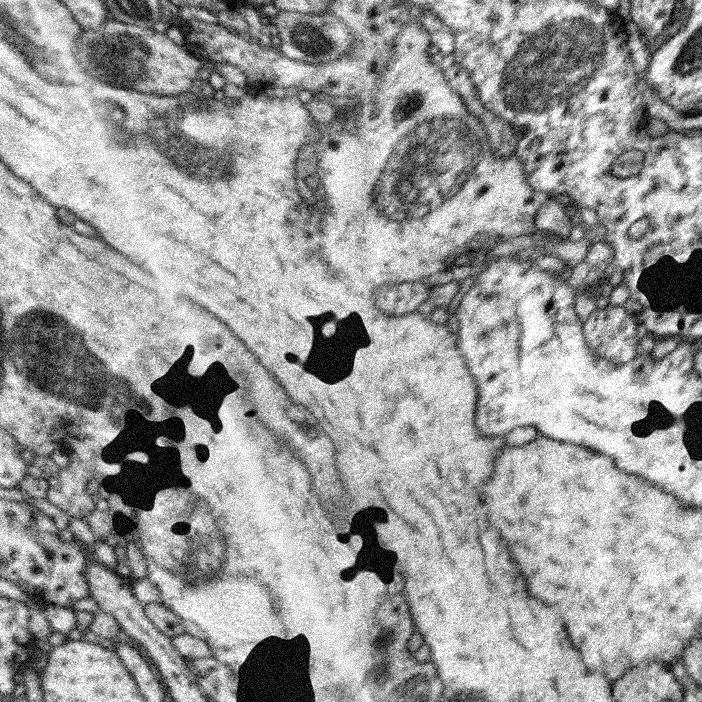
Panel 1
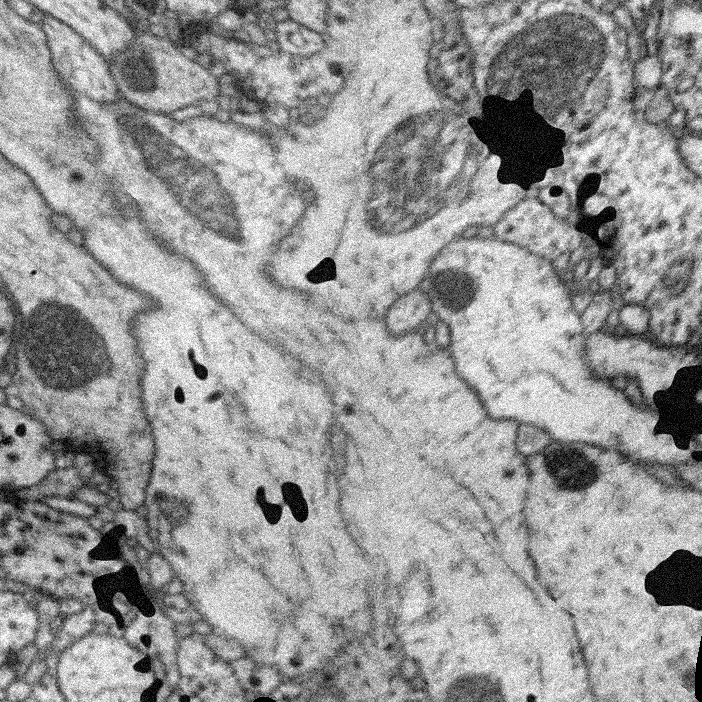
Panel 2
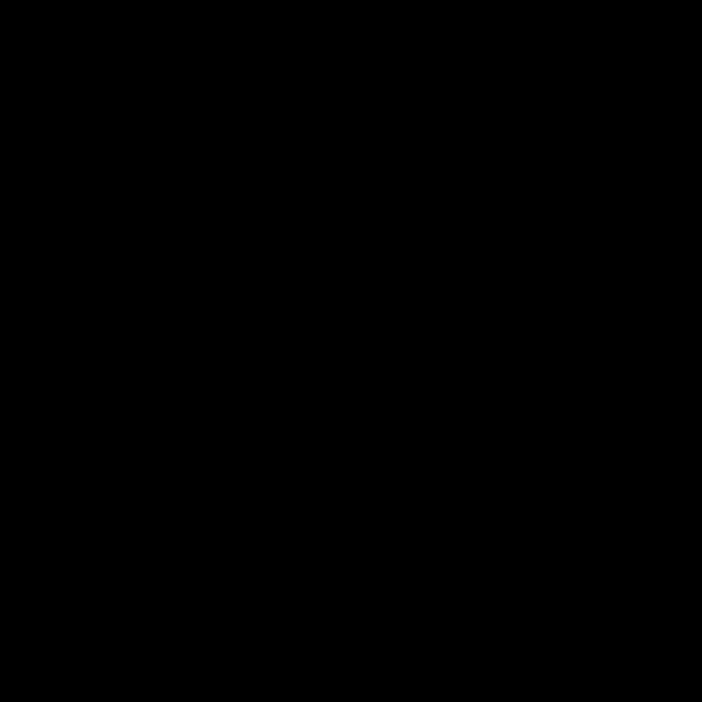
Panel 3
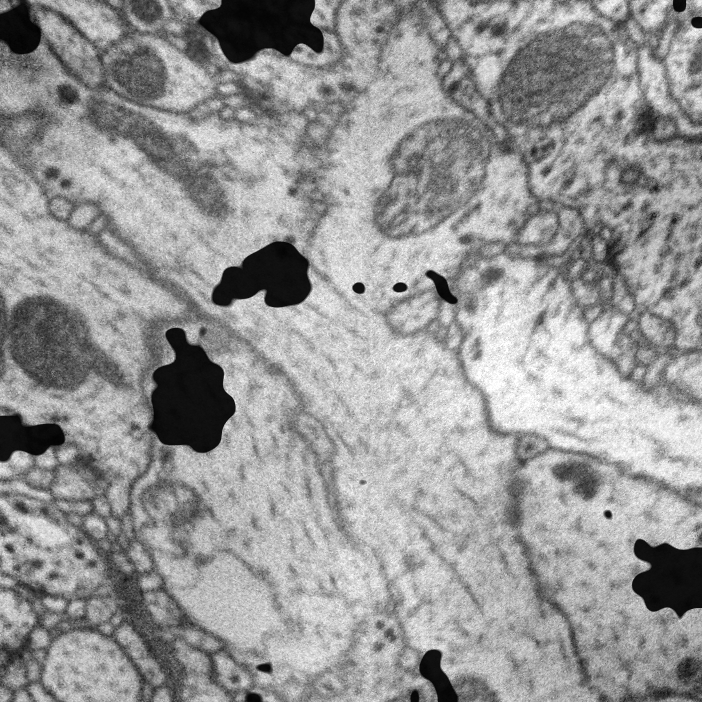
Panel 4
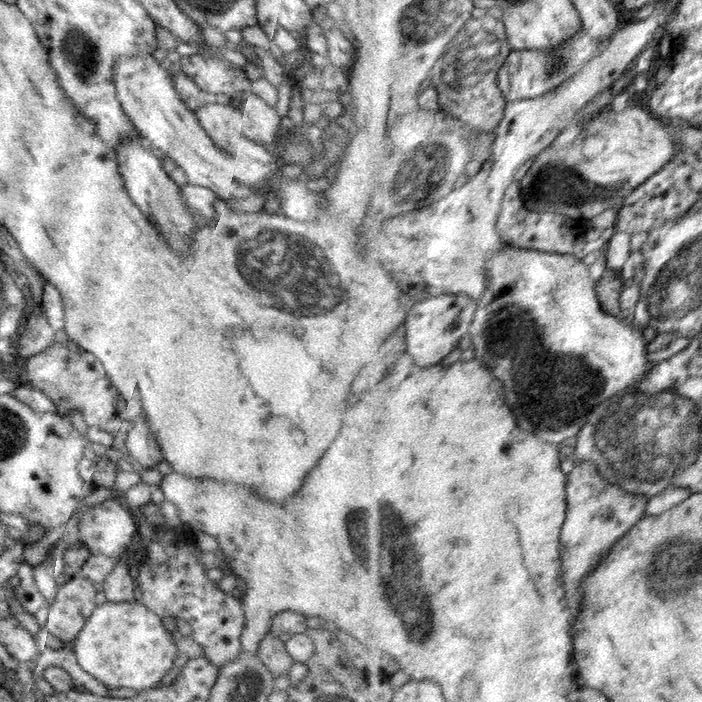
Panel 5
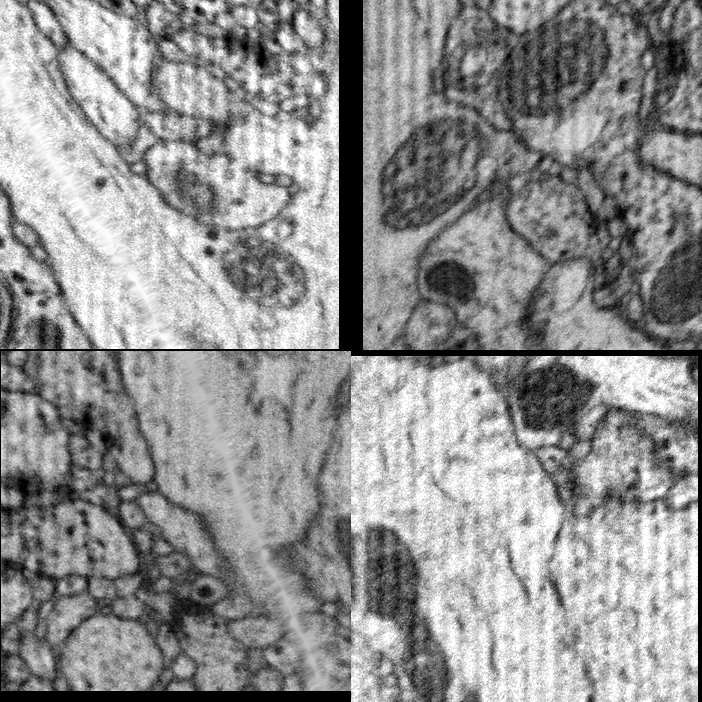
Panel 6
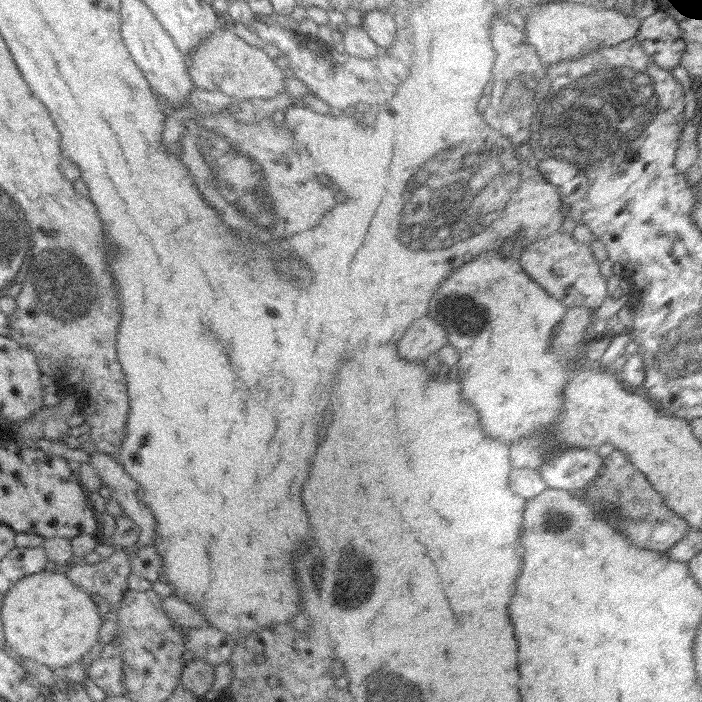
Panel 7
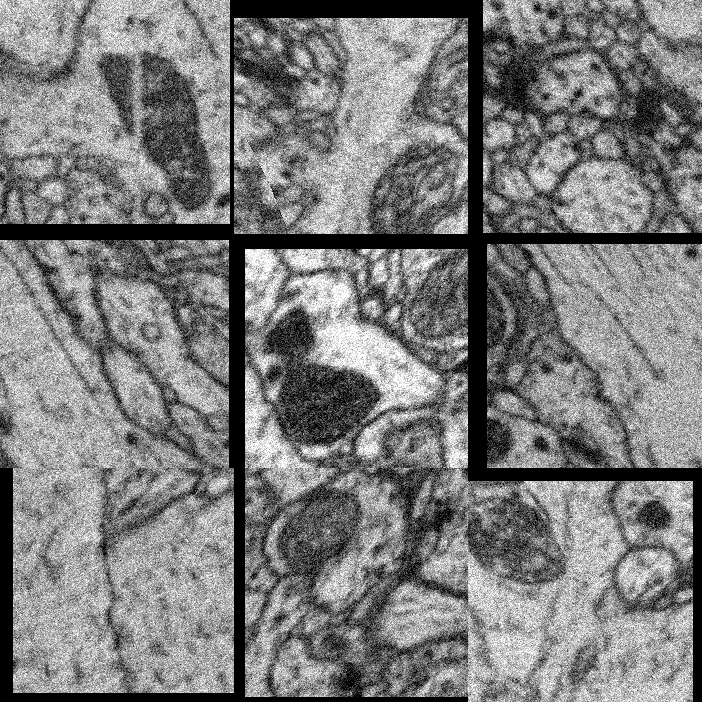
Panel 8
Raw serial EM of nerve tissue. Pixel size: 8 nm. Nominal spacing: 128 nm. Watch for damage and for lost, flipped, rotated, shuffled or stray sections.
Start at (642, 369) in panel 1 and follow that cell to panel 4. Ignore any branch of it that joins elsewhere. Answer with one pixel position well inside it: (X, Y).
(524, 339)

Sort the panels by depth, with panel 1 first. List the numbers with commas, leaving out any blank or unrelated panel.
1, 4, 2, 7, 6, 8, 5

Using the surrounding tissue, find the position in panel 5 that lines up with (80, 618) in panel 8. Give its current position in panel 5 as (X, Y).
(546, 628)

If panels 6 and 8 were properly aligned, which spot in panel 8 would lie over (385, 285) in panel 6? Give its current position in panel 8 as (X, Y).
(597, 529)

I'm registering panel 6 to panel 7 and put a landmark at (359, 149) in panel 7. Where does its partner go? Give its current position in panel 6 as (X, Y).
(307, 141)

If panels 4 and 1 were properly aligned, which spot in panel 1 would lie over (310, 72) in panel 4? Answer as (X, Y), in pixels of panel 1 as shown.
(306, 64)

